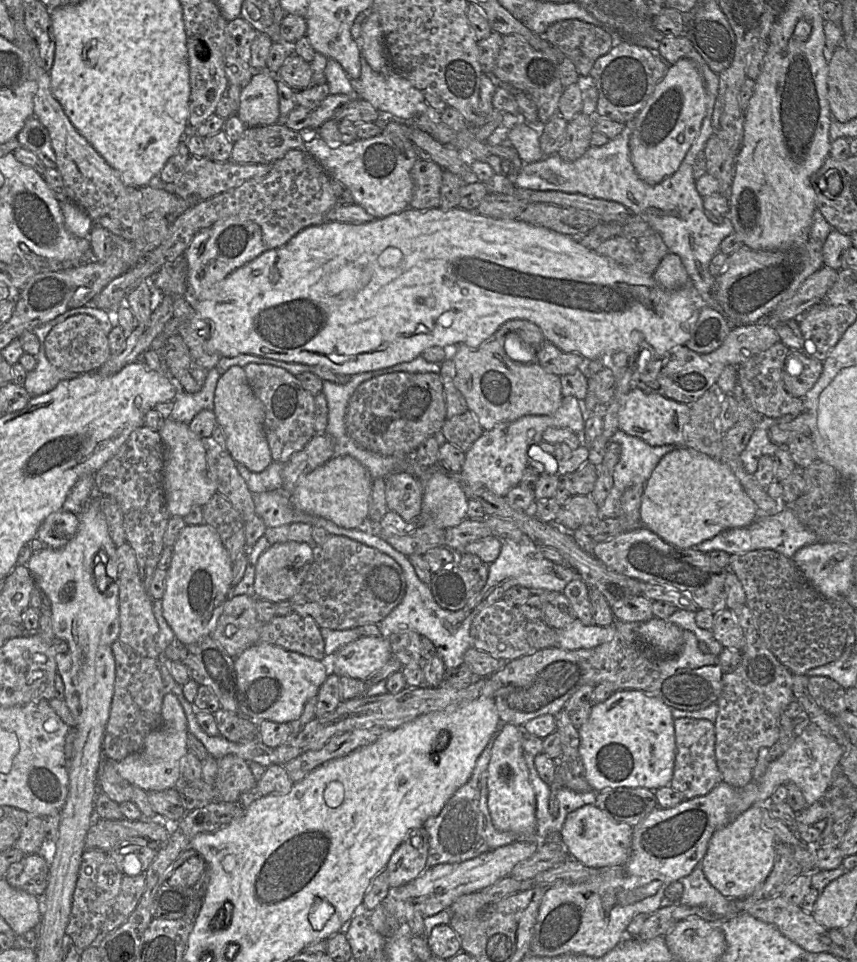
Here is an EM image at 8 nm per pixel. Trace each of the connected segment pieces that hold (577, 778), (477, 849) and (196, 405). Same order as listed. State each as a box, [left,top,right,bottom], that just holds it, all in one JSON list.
[[554,709,591,792],[423,721,520,868],[168,368,220,424]]

